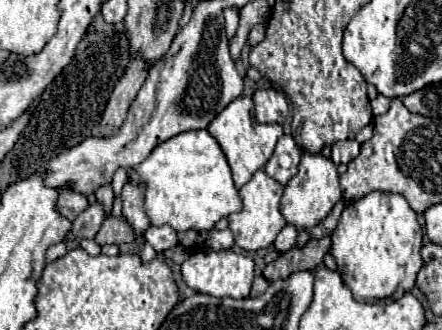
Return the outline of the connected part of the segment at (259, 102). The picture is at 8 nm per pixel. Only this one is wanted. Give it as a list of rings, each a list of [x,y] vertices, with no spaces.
[[[256,89],[252,95],[254,117],[262,125],[282,123],[288,115],[288,101],[284,91],[278,89]]]

